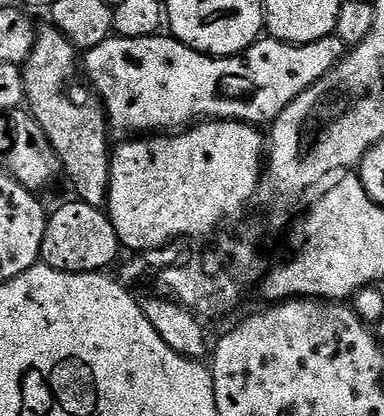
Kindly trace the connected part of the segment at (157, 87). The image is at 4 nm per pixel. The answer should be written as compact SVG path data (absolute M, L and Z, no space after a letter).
M112 36L82 55L82 69L83 66L87 69L88 80L99 93L98 101L112 131L120 130L123 136L151 136L156 132L175 132L190 127L199 119L270 124L293 99L301 96L301 92L328 74L345 53L343 41L334 36L304 46L263 36L242 54L235 54L231 58L213 58L209 54L198 54L174 36L163 37Z

